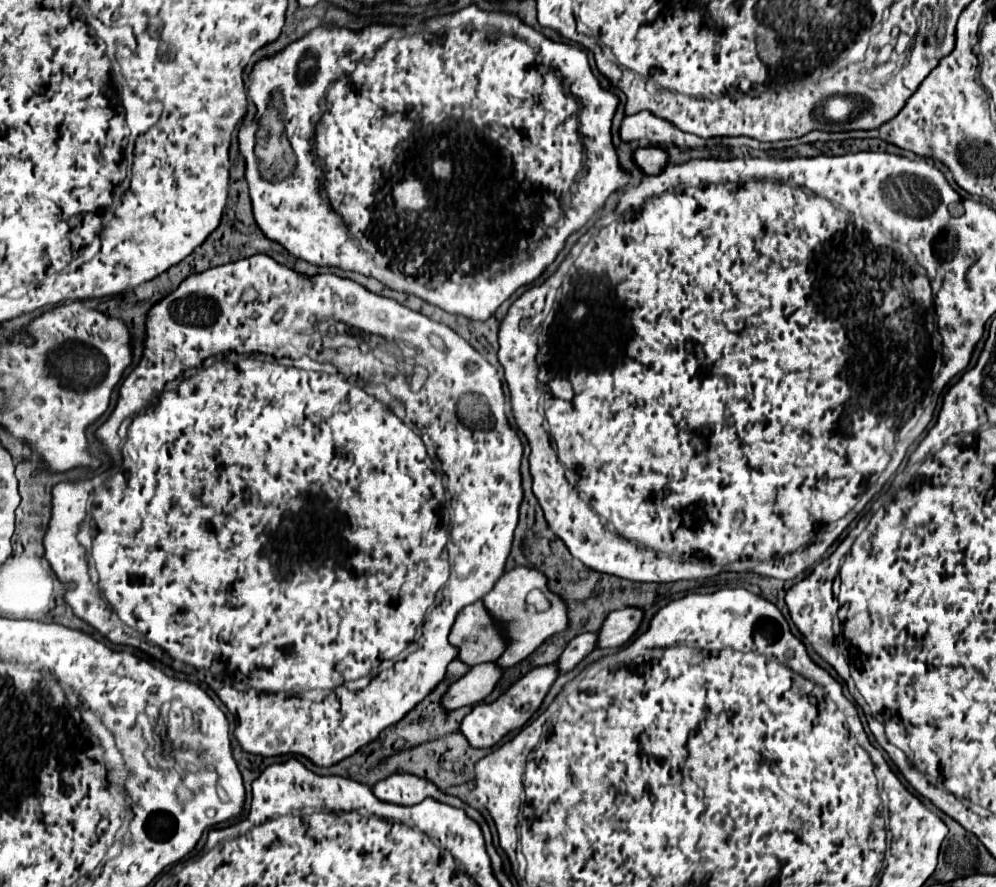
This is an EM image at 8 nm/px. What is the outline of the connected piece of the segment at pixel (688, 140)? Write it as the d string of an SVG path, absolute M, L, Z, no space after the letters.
M642 110L634 116L626 116L620 128L620 138L624 142L640 140L648 144L676 144L676 146L688 146L688 148L704 148L714 146L714 140L702 140L700 136L678 132L672 124L666 124L666 120L658 120L652 112Z

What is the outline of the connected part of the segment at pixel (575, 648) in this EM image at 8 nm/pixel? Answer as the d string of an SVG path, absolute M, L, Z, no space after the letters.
M596 632L576 636L576 638L566 646L566 650L562 652L562 656L560 656L560 660L558 660L560 672L564 674L564 672L572 670L572 668L574 668L578 662L582 662L596 646L598 646L598 634L596 634Z

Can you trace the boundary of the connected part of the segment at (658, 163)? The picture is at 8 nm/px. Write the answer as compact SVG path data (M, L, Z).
M648 146L648 148L638 148L634 152L634 160L636 164L642 168L644 174L652 176L652 174L660 174L666 164L668 164L668 152L656 146Z

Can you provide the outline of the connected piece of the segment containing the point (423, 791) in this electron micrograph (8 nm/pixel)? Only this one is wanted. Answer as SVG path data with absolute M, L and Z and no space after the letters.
M392 774L384 780L380 780L378 784L374 784L372 790L380 800L392 802L392 804L402 804L402 806L412 806L412 804L418 804L424 798L432 796L432 798L444 802L444 804L462 808L472 820L476 820L480 824L482 830L488 830L488 824L478 810L470 808L460 798L442 792L436 784L430 784L430 780L426 780L426 778L420 778L420 776L414 776L414 774Z

